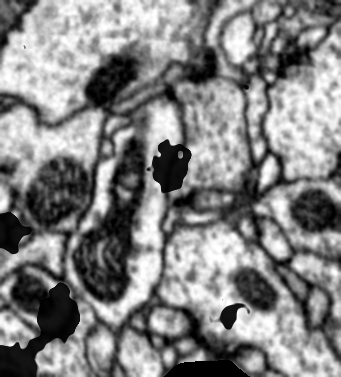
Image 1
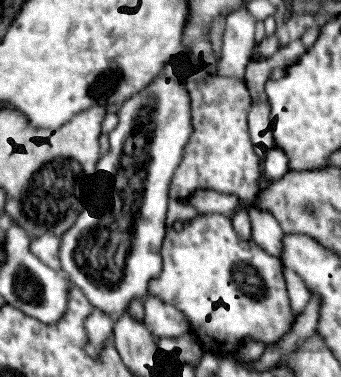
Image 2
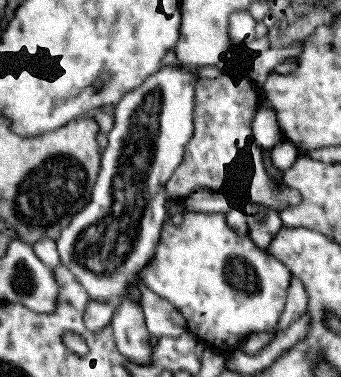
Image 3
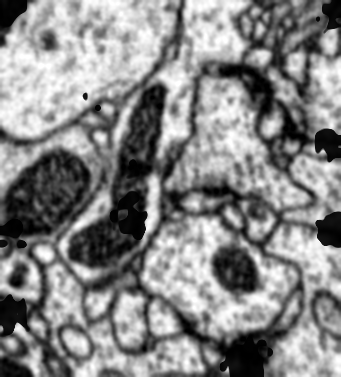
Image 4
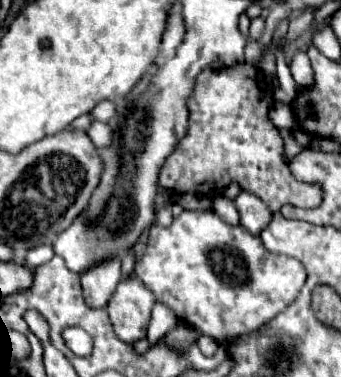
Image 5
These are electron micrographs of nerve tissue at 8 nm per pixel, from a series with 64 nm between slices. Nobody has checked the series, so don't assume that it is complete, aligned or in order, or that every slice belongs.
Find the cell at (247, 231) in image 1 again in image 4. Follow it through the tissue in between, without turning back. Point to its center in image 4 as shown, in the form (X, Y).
(236, 222)

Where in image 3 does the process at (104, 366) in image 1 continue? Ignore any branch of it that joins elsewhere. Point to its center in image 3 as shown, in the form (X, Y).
(98, 314)

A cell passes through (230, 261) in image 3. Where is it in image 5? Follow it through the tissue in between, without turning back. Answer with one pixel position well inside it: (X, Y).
(225, 298)

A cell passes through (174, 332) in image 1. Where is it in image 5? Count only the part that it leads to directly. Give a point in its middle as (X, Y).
(163, 320)

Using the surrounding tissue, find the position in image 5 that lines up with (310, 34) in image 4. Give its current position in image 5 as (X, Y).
(310, 34)

